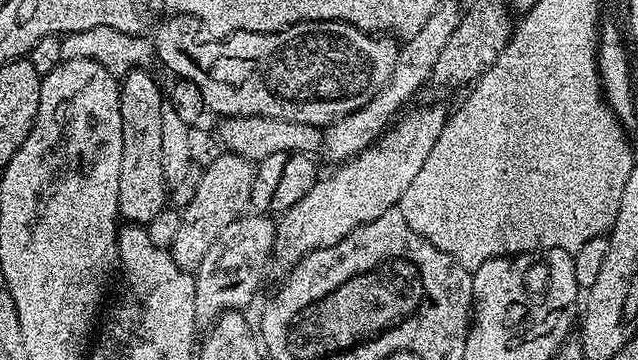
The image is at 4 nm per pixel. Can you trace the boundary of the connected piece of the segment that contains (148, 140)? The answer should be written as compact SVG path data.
M143 67L127 70L120 86L120 114L122 115L122 159L118 167L117 201L119 216L125 222L145 227L166 207L162 171L161 128L162 107L165 102L160 98L156 81Z

